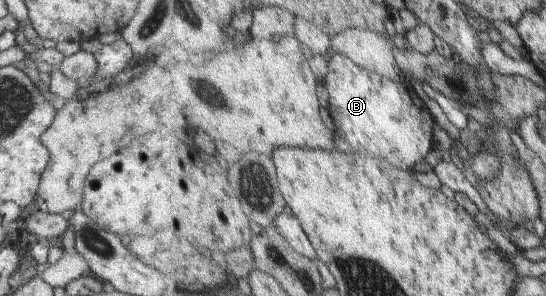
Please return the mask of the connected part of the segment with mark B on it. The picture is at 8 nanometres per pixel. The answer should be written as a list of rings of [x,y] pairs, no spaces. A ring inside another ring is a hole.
[[[331,53],[324,86],[329,94],[329,111],[334,120],[338,150],[363,148],[366,155],[410,170],[435,149],[436,121],[426,108],[426,99],[417,95],[406,79],[392,82],[384,75],[359,66],[347,55]]]

